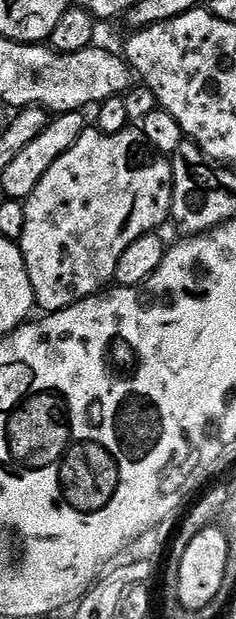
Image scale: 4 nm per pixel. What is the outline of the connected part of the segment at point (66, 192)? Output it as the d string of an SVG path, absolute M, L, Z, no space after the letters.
M95 126L85 127L78 142L74 142L74 146L70 146L70 150L66 150L66 154L62 154L62 158L58 158L58 162L54 162L54 166L50 166L50 170L46 170L46 174L42 174L42 182L38 182L38 186L34 186L34 190L28 195L24 204L24 229L18 243L20 253L24 255L26 270L30 274L32 289L36 295L36 308L44 314L60 312L64 308L74 306L80 300L85 300L87 296L103 293L115 281L118 258L122 258L122 254L126 254L126 246L130 246L130 242L134 242L138 238L160 230L156 228L162 227L164 223L167 225L171 214L172 165L163 155L153 155L149 151L141 129L136 126L126 126L118 134L106 134Z

